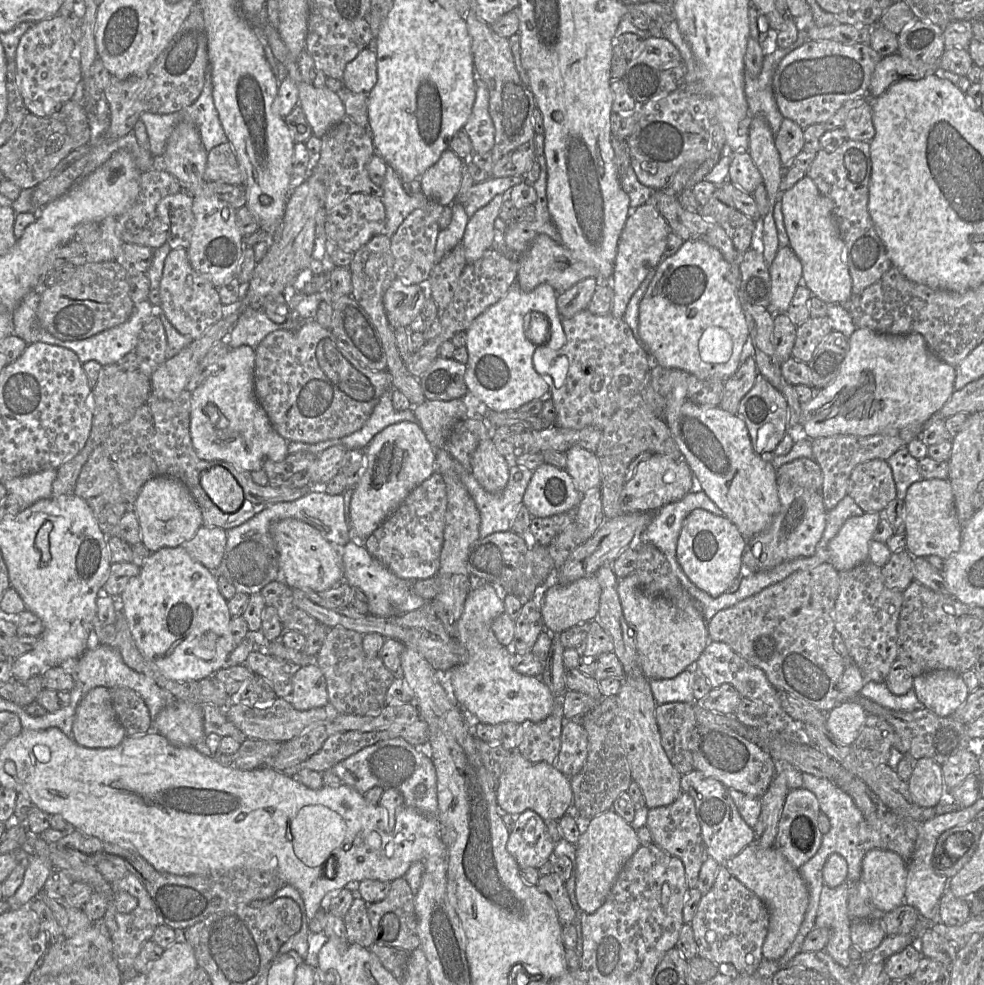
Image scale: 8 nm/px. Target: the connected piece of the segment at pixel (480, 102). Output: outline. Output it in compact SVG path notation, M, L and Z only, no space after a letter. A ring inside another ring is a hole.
M474 67L476 96L471 114L463 130L469 136L474 153L491 152L495 143L495 128L489 114L489 92L485 82Z

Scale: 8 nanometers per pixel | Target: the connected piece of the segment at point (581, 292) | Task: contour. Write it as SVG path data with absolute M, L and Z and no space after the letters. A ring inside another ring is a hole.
M586 278L568 290L558 293L557 308L563 319L571 318L576 313L587 309L597 288L595 278Z

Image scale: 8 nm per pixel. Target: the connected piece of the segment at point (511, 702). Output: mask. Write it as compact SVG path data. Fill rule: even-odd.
M487 582L469 591L455 635L466 648L467 660L444 673L442 686L475 722L541 722L552 713L557 699L540 677L525 676L512 668L510 649L497 640L491 628L493 620L504 612L503 593L493 584Z

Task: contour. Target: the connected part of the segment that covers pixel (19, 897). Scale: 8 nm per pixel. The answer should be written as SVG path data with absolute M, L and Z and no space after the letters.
M36 854L29 855L23 882L16 893L7 899L10 910L26 906L38 896L52 870L53 866L49 857L39 857Z

